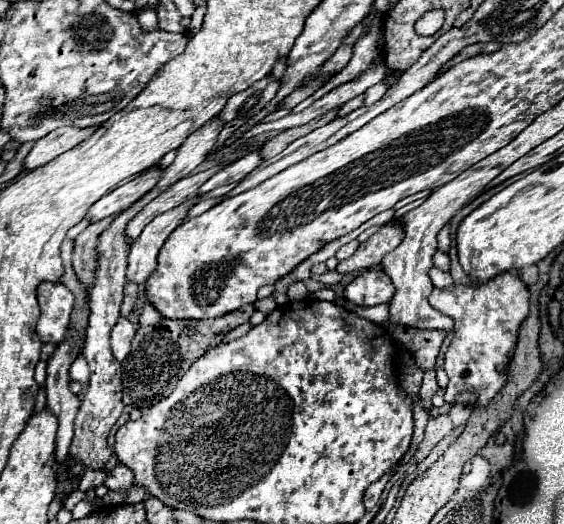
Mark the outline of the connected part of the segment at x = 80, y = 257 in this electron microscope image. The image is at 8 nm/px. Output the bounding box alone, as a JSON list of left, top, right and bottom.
[72,212,122,296]

